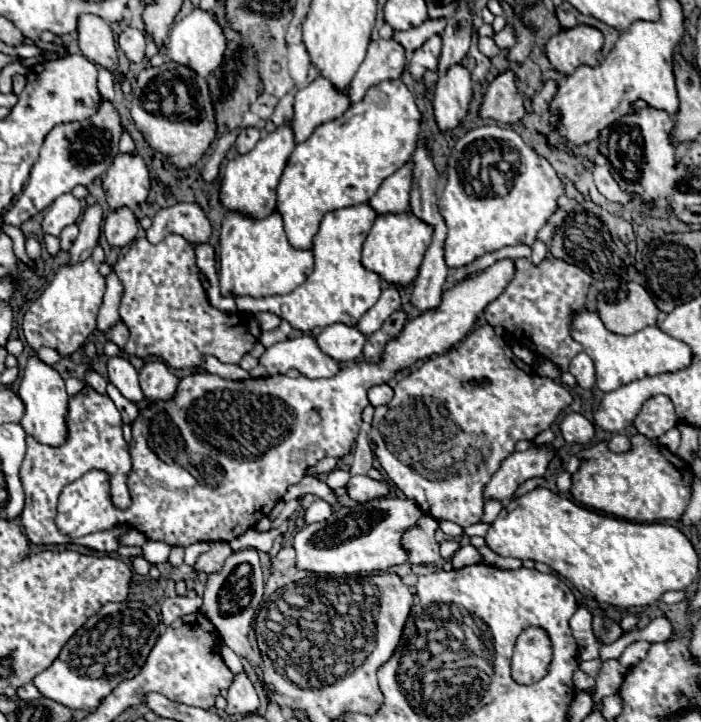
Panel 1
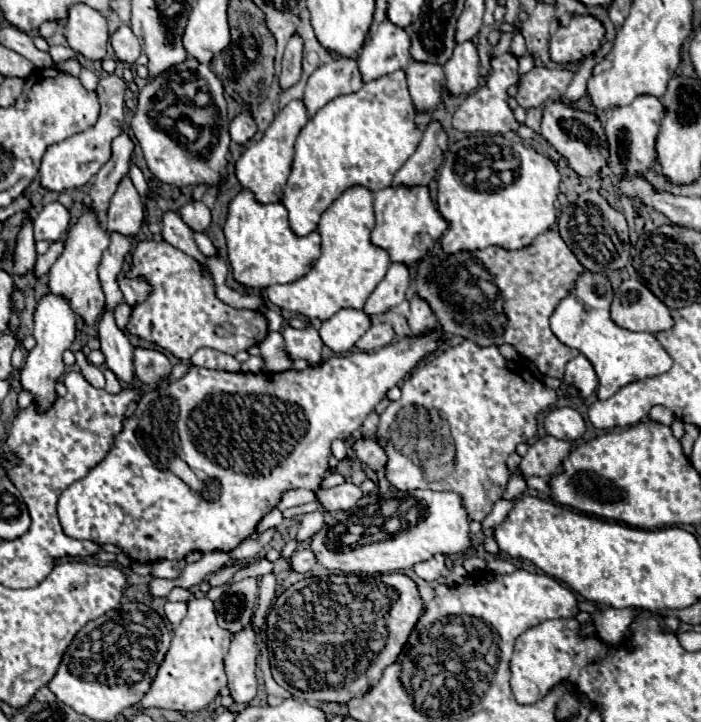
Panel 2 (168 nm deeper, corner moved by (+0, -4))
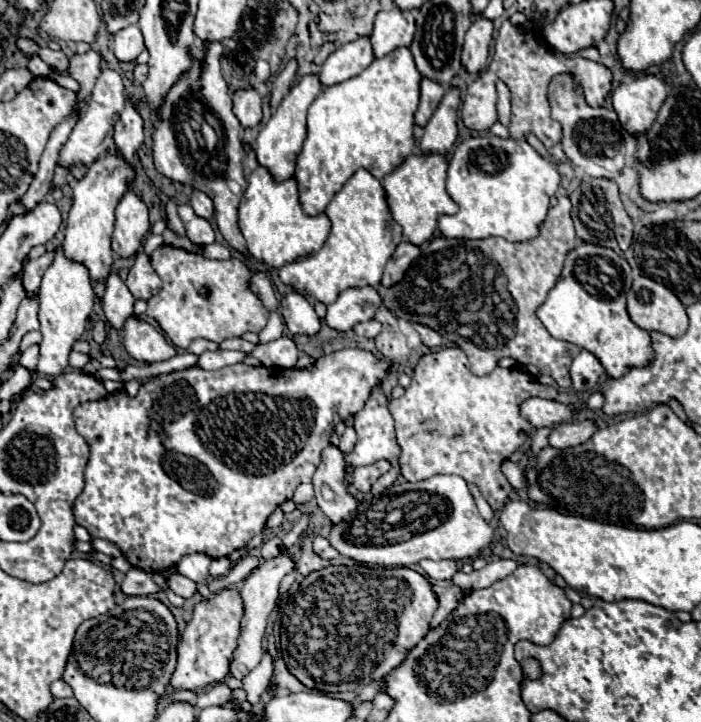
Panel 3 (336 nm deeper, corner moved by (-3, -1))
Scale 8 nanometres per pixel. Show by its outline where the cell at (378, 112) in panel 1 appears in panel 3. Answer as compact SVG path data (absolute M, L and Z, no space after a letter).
M397 47L393 53L375 59L361 75L351 77L343 83L325 87L321 95L311 103L307 115L307 139L303 151L297 159L295 179L299 183L299 197L303 211L307 215L319 215L325 211L333 195L345 185L345 181L357 171L367 169L377 179L383 179L385 173L391 173L409 153L415 151L413 139L413 115L419 105L419 83L421 75L413 65L413 55L407 47Z

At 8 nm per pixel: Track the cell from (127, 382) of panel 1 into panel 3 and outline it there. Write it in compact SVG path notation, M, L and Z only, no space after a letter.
M111 273L107 277L107 289L103 295L103 311L111 327L115 327L117 331L123 329L125 319L133 315L133 303L135 299L125 287L125 283L119 279L117 273Z

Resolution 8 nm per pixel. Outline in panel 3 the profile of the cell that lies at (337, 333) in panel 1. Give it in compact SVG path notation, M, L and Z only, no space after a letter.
M349 287L335 303L327 305L327 325L337 331L349 331L357 321L373 319L373 313L379 309L381 297L375 287Z

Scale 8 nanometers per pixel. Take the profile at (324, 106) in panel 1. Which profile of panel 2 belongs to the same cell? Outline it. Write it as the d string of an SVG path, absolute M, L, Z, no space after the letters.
M332 60L318 68L306 84L304 90L304 106L308 116L314 116L320 108L324 108L330 100L354 94L362 88L358 62L356 60Z

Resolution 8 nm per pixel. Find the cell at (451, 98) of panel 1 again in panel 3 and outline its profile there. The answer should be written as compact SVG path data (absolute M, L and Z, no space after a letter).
M477 17L465 35L465 45L461 55L463 67L469 73L477 73L485 67L491 39L493 39L493 21L485 17Z

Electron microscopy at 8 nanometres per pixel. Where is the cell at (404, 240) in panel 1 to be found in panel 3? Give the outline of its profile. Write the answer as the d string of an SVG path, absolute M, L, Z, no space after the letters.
M411 153L401 165L397 165L389 175L383 177L383 187L387 193L389 209L393 219L403 227L403 237L413 241L415 245L423 245L429 241L437 229L437 217L443 213L455 215L457 203L447 195L445 189L447 179L447 157L441 153Z

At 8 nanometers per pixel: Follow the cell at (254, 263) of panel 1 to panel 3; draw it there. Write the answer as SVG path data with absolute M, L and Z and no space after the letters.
M257 167L251 177L249 185L241 197L239 205L239 229L247 241L247 251L253 259L263 261L267 267L281 267L289 261L297 261L307 257L309 253L317 253L329 237L331 221L325 213L321 215L305 215L299 201L297 179L289 177L277 181L267 167Z

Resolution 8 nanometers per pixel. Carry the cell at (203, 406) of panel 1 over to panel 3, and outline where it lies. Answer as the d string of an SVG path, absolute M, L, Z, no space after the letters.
M341 349L331 355L319 357L317 365L311 369L283 369L283 367L247 367L245 363L235 363L217 371L207 371L201 367L189 367L183 371L173 371L169 375L159 375L149 381L145 381L139 387L139 393L135 397L129 397L125 391L115 391L105 395L97 401L81 403L73 411L73 421L77 427L77 433L87 441L89 445L89 461L85 467L85 489L81 497L75 501L75 521L89 531L91 537L101 537L111 543L115 543L123 557L137 569L143 569L147 573L161 573L177 565L177 561L183 555L189 553L203 553L209 557L227 557L237 549L243 549L245 543L261 533L265 529L267 517L287 499L293 497L293 491L299 483L309 483L317 461L321 461L321 449L329 443L331 433L335 431L335 423L345 421L347 415L353 415L363 409L369 391L373 385L379 385L389 369L389 361L379 361L373 353L363 349Z

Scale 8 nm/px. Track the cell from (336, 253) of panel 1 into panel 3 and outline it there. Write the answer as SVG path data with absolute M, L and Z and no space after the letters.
M367 169L355 171L355 175L327 205L325 215L331 219L331 233L325 245L301 261L283 265L279 277L295 291L309 293L313 299L329 305L349 287L375 287L381 281L385 261L393 255L393 249L401 239L401 227L391 217L381 181Z

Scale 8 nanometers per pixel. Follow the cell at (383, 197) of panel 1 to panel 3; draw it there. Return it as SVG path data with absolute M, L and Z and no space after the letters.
M447 87L437 111L425 127L425 135L419 143L421 153L449 153L457 139L457 107L461 103L461 91Z

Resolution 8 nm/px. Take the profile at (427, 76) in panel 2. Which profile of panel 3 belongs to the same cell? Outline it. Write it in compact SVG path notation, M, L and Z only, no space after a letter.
M425 79L421 81L421 101L419 101L419 109L415 113L415 123L419 127L427 125L429 117L437 109L443 95L445 95L443 85L437 85L435 81L425 81Z

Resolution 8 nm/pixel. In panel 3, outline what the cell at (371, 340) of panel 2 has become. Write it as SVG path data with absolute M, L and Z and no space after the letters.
M371 319L371 321L365 321L365 323L357 323L353 327L353 331L359 337L375 337L381 331L381 323L375 321L375 319Z

